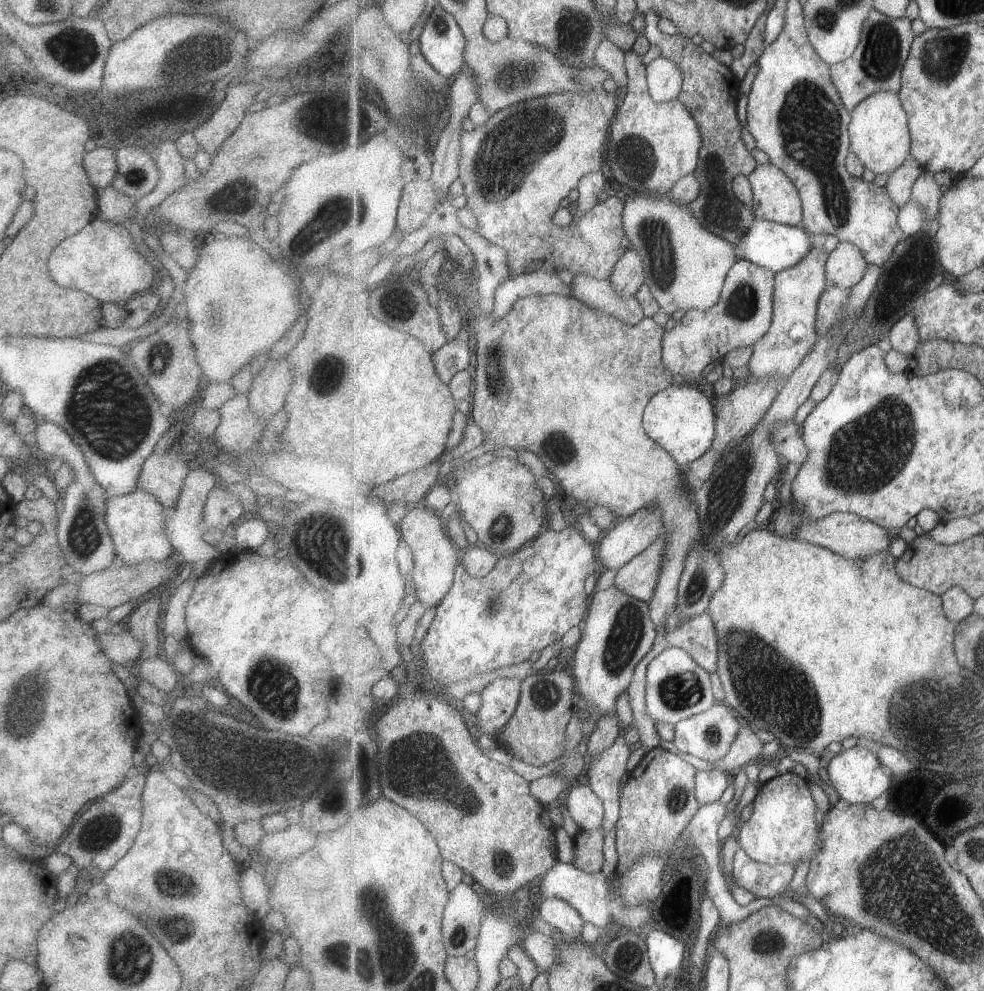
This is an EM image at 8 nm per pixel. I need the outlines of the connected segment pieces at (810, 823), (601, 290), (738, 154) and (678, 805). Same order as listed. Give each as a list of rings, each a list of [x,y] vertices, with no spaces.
[[[788,771],[765,781],[757,791],[753,809],[753,816],[743,823],[738,835],[739,847],[743,848],[751,858],[769,866],[779,866],[811,862],[823,852],[825,836],[822,832],[822,825],[817,825],[815,812],[819,809],[811,796],[807,778],[801,778],[792,771]]]
[[[589,274],[576,275],[568,287],[568,293],[591,308],[623,320],[625,324],[635,326],[647,318],[637,298],[621,296],[609,279],[597,280]]]
[[[654,10],[643,14],[644,26],[641,33],[645,35],[649,46],[659,48],[660,56],[679,62],[679,68],[685,74],[685,84],[678,99],[699,122],[703,136],[700,163],[694,172],[697,180],[701,182],[701,194],[697,200],[689,203],[689,210],[693,212],[693,216],[697,216],[697,220],[701,220],[705,228],[717,232],[733,244],[743,236],[743,232],[749,230],[756,217],[736,196],[734,180],[737,175],[751,175],[759,165],[743,142],[742,123],[737,118],[740,81],[729,66],[719,62],[713,53],[704,52],[700,45],[693,44],[691,38],[685,35],[669,36],[661,32],[657,26],[658,19],[659,16]]]
[[[661,747],[650,749],[642,756],[620,794],[621,820],[616,830],[618,871],[631,868],[645,854],[665,854],[673,850],[677,838],[702,805],[696,797],[696,772],[687,760]]]

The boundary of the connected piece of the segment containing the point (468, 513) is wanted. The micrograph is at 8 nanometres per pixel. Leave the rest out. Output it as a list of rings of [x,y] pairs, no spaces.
[[[474,456],[452,474],[456,478],[459,513],[478,536],[478,543],[498,554],[517,552],[530,544],[546,529],[547,498],[539,488],[535,474],[516,458],[499,457],[493,462]]]

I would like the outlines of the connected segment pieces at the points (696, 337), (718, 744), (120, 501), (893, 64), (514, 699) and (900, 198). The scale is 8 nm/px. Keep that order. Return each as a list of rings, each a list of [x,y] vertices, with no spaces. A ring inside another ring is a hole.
[[[739,259],[721,293],[719,302],[706,311],[686,311],[681,322],[663,336],[663,361],[665,368],[675,376],[683,376],[689,385],[703,383],[703,372],[712,362],[723,362],[732,351],[754,346],[773,326],[776,273],[751,260]]]
[[[716,702],[709,710],[678,722],[675,725],[673,743],[682,753],[691,754],[716,764],[729,754],[733,743],[737,740],[739,730],[741,730],[741,724],[733,716],[731,708],[725,702]]]
[[[145,490],[133,491],[131,494],[124,494],[123,496],[108,496],[105,500],[105,524],[113,542],[113,548],[116,556],[121,560],[125,566],[135,566],[151,560],[152,562],[163,562],[169,554],[171,554],[172,546],[165,536],[165,520],[166,510],[151,494],[147,494]]]
[[[873,8],[869,18],[865,20],[862,38],[855,54],[843,62],[831,65],[831,76],[845,100],[849,112],[853,112],[866,98],[875,92],[899,92],[902,87],[902,75],[905,63],[908,62],[912,44],[917,34],[913,32],[911,20],[903,18],[889,18],[883,12]]]
[[[501,677],[484,687],[482,703],[477,711],[477,724],[483,732],[499,736],[517,710],[521,698],[522,680],[519,677]]]
[[[912,155],[893,172],[886,190],[889,190],[889,196],[899,208],[902,209],[912,199],[913,186],[924,172],[925,168]]]

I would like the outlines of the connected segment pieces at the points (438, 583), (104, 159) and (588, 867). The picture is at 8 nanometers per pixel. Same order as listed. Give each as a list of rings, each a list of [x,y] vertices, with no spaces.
[[[419,503],[409,506],[400,522],[402,540],[413,548],[415,560],[415,568],[409,578],[412,584],[411,595],[416,596],[417,601],[423,602],[429,609],[437,606],[451,590],[462,553],[447,536],[445,521],[433,508]]]
[[[95,147],[83,156],[83,166],[87,178],[96,191],[110,186],[116,173],[116,156],[114,151],[104,147]]]
[[[582,830],[573,838],[575,858],[573,864],[588,873],[599,873],[603,868],[603,838],[605,831]]]

